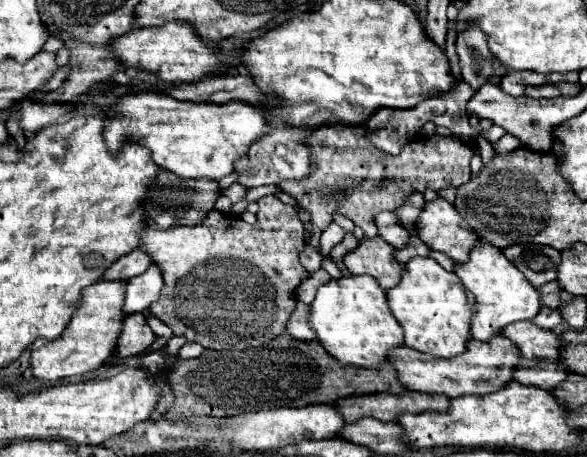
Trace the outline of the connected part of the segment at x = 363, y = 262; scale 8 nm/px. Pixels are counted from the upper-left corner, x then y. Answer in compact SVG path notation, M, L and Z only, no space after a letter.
M363 236L359 246L343 256L343 264L351 274L369 274L383 290L389 290L401 280L403 272L403 266L393 258L393 252L395 250L379 236Z

